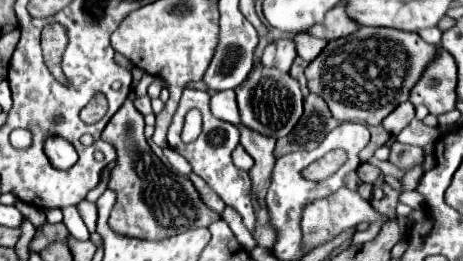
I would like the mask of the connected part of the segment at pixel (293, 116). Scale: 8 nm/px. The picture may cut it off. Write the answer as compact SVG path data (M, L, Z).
M264 66L252 68L252 74L248 74L244 84L236 88L236 98L244 126L264 136L286 136L302 116L302 92L298 82L290 74L282 74L278 70L264 70Z

